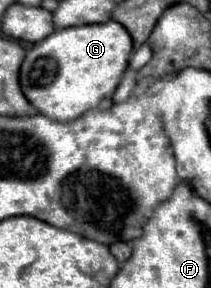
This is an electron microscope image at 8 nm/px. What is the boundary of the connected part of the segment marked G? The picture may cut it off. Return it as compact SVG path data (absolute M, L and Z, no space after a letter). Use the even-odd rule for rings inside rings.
M118 21L56 29L26 53L20 69L22 91L30 105L48 119L62 123L74 121L84 111L98 107L100 101L114 95L128 69L132 49L130 33Z

